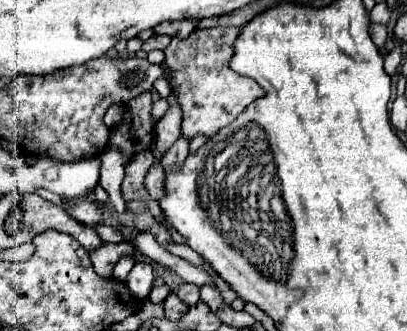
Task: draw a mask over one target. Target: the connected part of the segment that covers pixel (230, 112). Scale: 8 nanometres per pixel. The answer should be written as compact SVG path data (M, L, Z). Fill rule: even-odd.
M197 28L189 38L173 38L165 48L165 62L173 72L173 86L183 110L183 136L193 138L205 134L211 138L219 128L233 122L251 102L265 96L263 88L247 76L231 70L229 58L233 56L233 42L241 28Z

